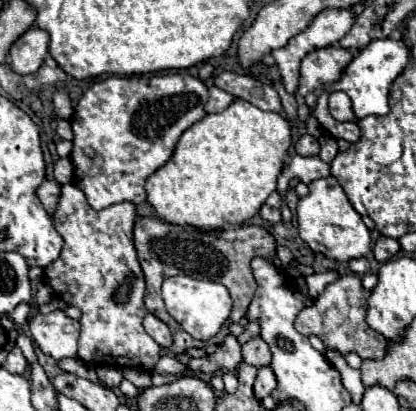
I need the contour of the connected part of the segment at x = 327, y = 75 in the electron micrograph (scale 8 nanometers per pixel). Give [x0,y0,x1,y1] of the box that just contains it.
[298,47,354,97]

